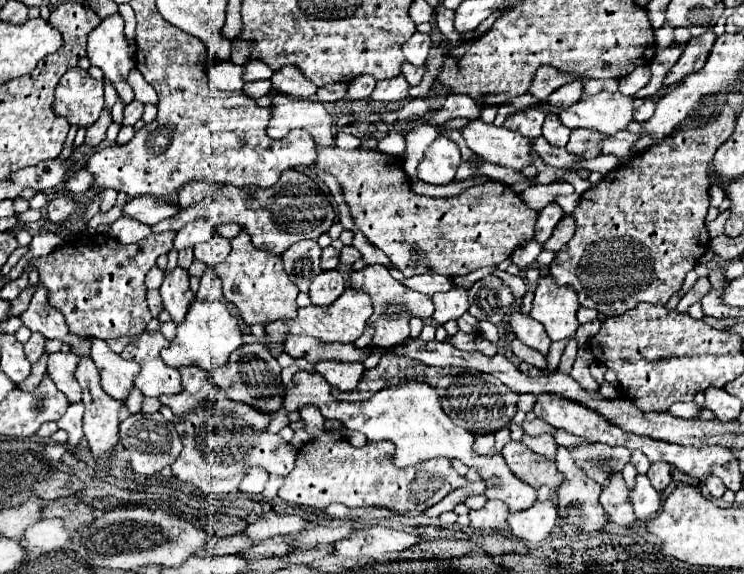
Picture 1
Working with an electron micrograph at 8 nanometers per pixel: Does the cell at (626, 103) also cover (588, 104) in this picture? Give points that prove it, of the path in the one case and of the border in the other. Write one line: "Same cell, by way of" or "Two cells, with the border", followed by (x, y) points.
Same cell, by way of (606, 107)

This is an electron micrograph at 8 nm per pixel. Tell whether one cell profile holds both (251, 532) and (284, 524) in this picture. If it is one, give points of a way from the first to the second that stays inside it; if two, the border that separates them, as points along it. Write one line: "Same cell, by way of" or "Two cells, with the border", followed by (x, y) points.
Same cell, by way of (268, 526)

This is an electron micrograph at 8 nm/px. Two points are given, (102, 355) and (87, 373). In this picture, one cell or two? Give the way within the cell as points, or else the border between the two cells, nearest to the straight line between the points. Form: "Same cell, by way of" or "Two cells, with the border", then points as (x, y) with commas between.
Two cells, with the border (90, 357), (99, 370), (100, 384), (103, 391), (109, 397), (124, 404)

